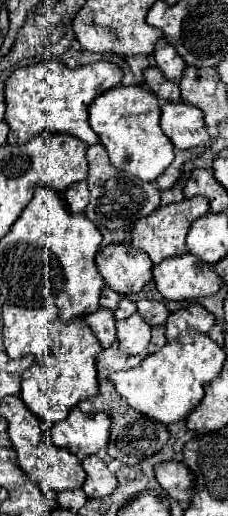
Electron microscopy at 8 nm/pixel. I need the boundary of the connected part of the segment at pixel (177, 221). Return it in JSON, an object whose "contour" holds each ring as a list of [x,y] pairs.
{"contour":[[[193,197],[193,199],[183,199],[181,203],[171,203],[165,207],[159,207],[155,213],[147,215],[145,219],[141,219],[139,223],[135,223],[131,237],[133,237],[133,247],[145,251],[149,255],[149,259],[157,265],[169,257],[175,255],[183,255],[187,251],[185,247],[185,237],[189,233],[189,227],[195,219],[203,217],[205,213],[209,213],[209,201],[203,197]]]}

